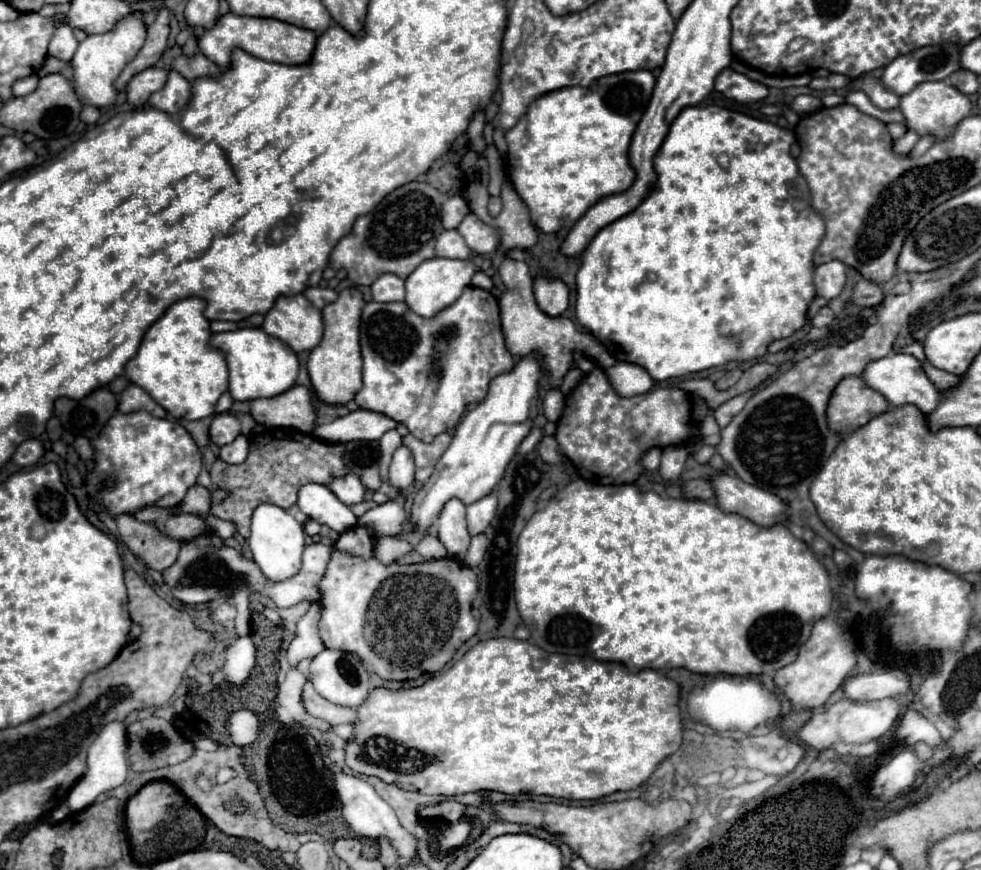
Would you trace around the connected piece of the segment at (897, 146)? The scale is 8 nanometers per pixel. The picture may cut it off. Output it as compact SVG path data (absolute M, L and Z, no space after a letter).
M908 130L902 138L898 138L898 140L894 140L894 144L892 144L892 150L894 150L894 154L898 154L898 156L904 156L904 154L908 154L910 152L910 148L918 142L918 134L914 134L912 130Z

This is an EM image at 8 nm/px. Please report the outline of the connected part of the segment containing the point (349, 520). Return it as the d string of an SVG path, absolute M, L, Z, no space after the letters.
M304 484L298 490L298 508L312 520L344 532L356 526L356 516L350 506L342 504L328 486L322 484Z

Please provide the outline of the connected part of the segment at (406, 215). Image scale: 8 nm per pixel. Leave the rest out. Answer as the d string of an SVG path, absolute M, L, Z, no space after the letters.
M410 182L406 186L400 186L398 190L394 190L392 194L388 194L370 214L360 216L354 226L352 232L342 238L338 242L338 246L332 250L330 254L330 268L332 270L340 270L344 268L348 272L348 280L356 286L370 286L380 274L396 274L400 278L406 278L420 262L434 258L434 244L436 238L440 236L442 228L442 220L440 220L440 208L444 202L444 194L440 194L438 190L434 190L434 186L430 186L428 182Z

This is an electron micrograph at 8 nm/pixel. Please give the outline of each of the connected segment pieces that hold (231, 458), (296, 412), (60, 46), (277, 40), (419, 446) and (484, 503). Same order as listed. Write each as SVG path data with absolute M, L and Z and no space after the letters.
M240 434L234 442L222 446L220 450L220 460L230 464L242 464L246 456L248 456L248 438L244 434Z
M292 386L274 398L252 400L250 416L268 428L296 428L304 434L310 434L316 422L310 392L304 386Z
M62 24L62 26L56 28L54 36L50 38L50 44L48 44L48 56L54 56L54 58L60 58L60 60L70 62L76 48L78 48L78 40L74 38L72 26Z
M228 12L222 16L210 30L206 30L202 36L198 36L198 48L206 58L210 58L214 64L218 64L222 70L230 64L230 52L234 48L242 48L248 54L268 60L268 62L280 62L280 64L304 64L310 60L310 54L314 52L316 34L312 30L298 28L288 22L280 22L274 18L252 18L252 16L236 16Z
M408 434L404 438L404 444L410 446L414 460L416 460L416 482L426 482L430 478L430 474L434 472L434 466L438 464L440 456L444 454L444 450L450 444L450 436L448 434L440 434L438 438L434 438L432 442L420 442L418 438L414 438L412 434Z
M496 490L486 494L484 498L472 502L466 510L466 516L468 516L468 534L470 536L476 536L476 534L482 534L488 524L492 522L494 514L496 514L496 506L498 506L498 498L496 498Z

